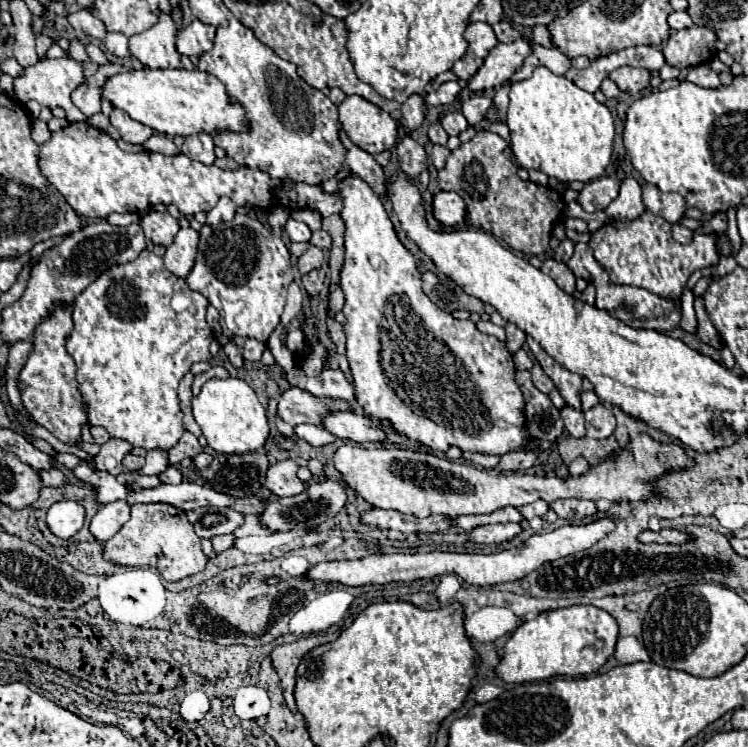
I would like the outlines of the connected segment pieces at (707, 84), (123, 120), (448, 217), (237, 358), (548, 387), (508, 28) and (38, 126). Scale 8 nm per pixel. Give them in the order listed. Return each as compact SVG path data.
M695 66L695 68L691 68L689 74L685 76L685 80L693 82L693 84L697 84L701 88L719 88L721 86L719 76L711 68L707 68L707 66Z
M117 108L111 112L109 120L111 120L111 124L119 130L121 138L123 138L125 142L129 142L129 144L143 144L143 142L153 134L153 130L151 130L149 126L133 120L131 116L127 116L127 112L117 110Z
M439 192L433 196L433 216L447 228L465 222L465 202L455 192Z
M229 340L229 342L223 346L223 350L225 350L229 362L231 362L235 368L241 368L241 366L243 366L243 352L241 352L241 348L235 346L235 342Z
M535 362L535 366L531 368L531 376L533 376L533 384L543 392L543 394L549 394L555 386L551 384L551 378L541 370L539 362Z
M507 20L497 22L497 24L493 26L493 30L495 30L495 36L497 36L499 42L513 42L513 40L519 38L519 32L513 30L511 22L507 22Z
M34 119L31 126L31 136L38 145L46 142L51 136L47 123L39 119Z

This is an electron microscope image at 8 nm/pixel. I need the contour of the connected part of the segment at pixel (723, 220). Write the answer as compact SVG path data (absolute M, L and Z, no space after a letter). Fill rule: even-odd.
M725 213L716 214L711 220L706 221L695 233L709 234L724 232L727 229L727 217Z

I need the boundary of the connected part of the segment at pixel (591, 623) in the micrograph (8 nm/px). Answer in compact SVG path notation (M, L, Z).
M575 604L541 612L537 618L521 624L507 640L495 674L513 684L539 682L551 676L587 676L597 672L615 652L617 634L617 620L597 606Z

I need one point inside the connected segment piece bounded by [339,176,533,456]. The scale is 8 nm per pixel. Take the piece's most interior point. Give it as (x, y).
(457, 368)

